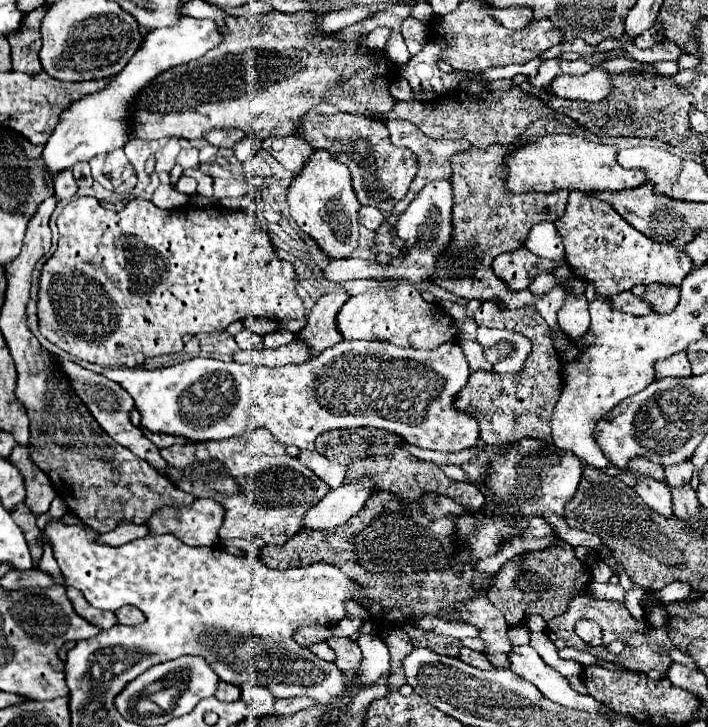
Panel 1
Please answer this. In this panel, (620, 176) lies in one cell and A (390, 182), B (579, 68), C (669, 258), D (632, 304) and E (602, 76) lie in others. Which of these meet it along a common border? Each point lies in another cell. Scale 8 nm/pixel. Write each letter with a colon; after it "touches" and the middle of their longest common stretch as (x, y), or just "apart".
A: apart
B: apart
C: touches (582, 191)
D: apart
E: apart

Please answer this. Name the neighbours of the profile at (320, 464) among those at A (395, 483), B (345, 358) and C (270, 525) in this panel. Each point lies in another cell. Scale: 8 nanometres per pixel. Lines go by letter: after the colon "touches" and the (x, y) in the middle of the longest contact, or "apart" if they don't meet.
A: touches (346, 473)
B: touches (308, 450)
C: touches (313, 472)

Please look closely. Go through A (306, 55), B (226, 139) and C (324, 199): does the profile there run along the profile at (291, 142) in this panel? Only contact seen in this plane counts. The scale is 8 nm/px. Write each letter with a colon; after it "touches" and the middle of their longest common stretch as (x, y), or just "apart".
A: touches (277, 134)
B: apart
C: touches (304, 164)

